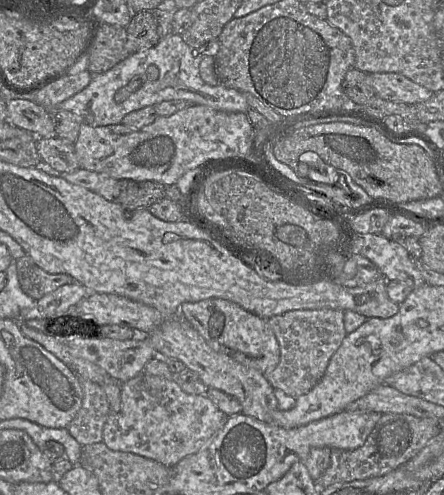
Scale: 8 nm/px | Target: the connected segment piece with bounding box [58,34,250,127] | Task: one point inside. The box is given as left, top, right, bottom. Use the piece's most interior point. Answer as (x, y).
(169, 70)

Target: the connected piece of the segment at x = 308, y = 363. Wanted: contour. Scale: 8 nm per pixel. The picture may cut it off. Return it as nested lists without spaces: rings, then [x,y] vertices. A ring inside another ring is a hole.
[[[336,309],[292,310],[268,319],[280,347],[277,367],[266,373],[274,389],[298,398],[308,393],[324,376],[330,359],[347,335],[344,311]]]

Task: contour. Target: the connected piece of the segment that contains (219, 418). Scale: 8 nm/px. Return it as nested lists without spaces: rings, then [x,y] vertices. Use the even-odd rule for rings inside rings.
[[[142,372],[121,383],[121,411],[108,416],[102,442],[111,450],[130,452],[172,468],[186,456],[199,451],[224,426],[227,418],[206,394],[188,394],[172,379]]]

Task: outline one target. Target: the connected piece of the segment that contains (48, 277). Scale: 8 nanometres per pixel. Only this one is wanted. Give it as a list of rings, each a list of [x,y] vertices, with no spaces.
[[[28,255],[16,260],[16,268],[21,289],[35,300],[39,300],[60,286],[74,282],[68,274],[47,273]]]

